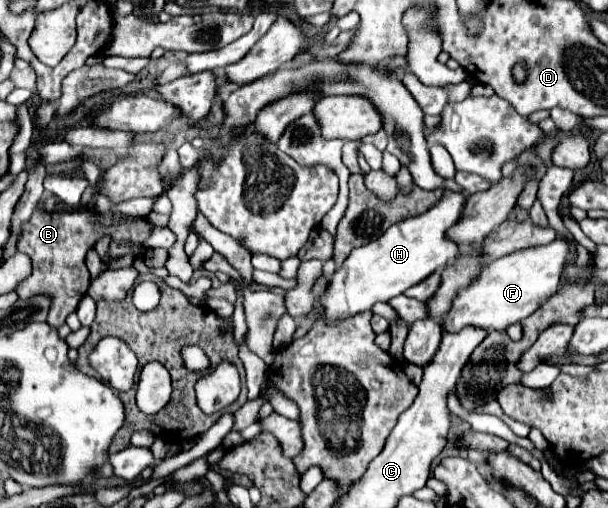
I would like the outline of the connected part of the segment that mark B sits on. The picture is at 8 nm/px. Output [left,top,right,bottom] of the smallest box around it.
[16,209,152,327]

